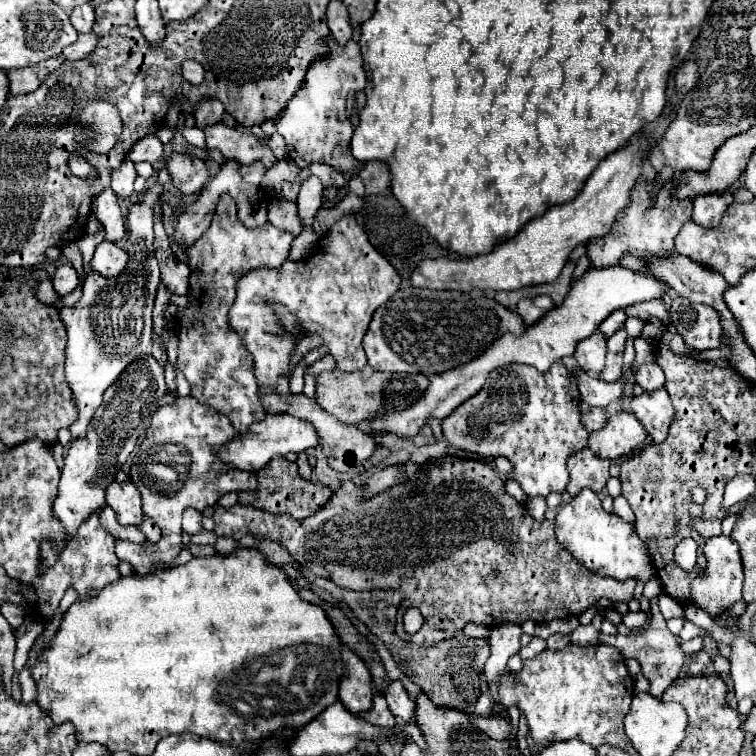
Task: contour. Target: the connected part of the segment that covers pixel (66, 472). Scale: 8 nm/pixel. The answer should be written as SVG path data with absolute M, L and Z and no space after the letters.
M146 354L144 360L134 362L130 368L126 368L118 384L114 384L108 394L104 394L104 402L96 410L86 438L72 440L62 468L60 492L52 510L64 528L64 536L76 536L80 524L90 514L106 508L106 486L116 478L116 472L132 454L138 436L148 428L152 414L158 410L158 398L162 398L164 394L164 370L150 354Z

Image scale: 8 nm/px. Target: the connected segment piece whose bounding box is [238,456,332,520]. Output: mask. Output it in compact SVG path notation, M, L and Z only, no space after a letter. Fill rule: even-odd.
M282 456L272 458L270 464L266 464L256 476L258 476L258 488L252 492L238 492L238 502L250 504L250 506L264 510L264 512L270 512L270 514L290 514L296 520L304 520L304 518L312 516L314 512L318 512L328 502L328 498L332 496L330 488L326 488L322 484L304 482L298 476L296 462L290 462Z

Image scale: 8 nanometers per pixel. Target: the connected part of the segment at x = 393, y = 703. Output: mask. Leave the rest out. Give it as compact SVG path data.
M390 682L384 696L386 696L388 708L392 710L392 714L396 718L406 720L406 722L410 722L414 718L414 700L410 698L410 694L406 692L402 682Z

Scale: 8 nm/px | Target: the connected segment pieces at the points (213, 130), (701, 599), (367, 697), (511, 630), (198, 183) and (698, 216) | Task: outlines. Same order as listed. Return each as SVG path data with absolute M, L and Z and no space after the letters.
M214 124L204 128L208 150L220 150L224 158L236 160L240 164L262 162L266 168L272 168L278 158L270 150L268 144L262 144L254 134L240 132L236 128L228 128L224 124Z
M714 536L706 540L704 546L704 556L706 556L706 568L700 576L696 576L690 584L690 596L692 602L704 608L708 614L716 614L722 608L730 608L732 604L742 600L742 582L744 582L744 572L742 572L742 560L738 552L738 544L728 538L728 536Z
M346 646L340 648L346 672L340 680L340 702L352 712L362 714L372 708L372 678L366 664Z
M500 624L500 626L492 628L492 636L490 636L492 654L484 666L484 674L486 674L488 682L498 680L498 676L502 676L506 672L508 658L518 654L518 650L520 650L522 634L524 632L522 632L520 624Z
M172 152L164 164L172 178L172 184L182 194L198 194L208 182L208 166L198 156Z
M726 190L724 194L704 194L694 198L694 208L690 220L696 220L702 228L716 228L724 210L734 202L733 195Z

